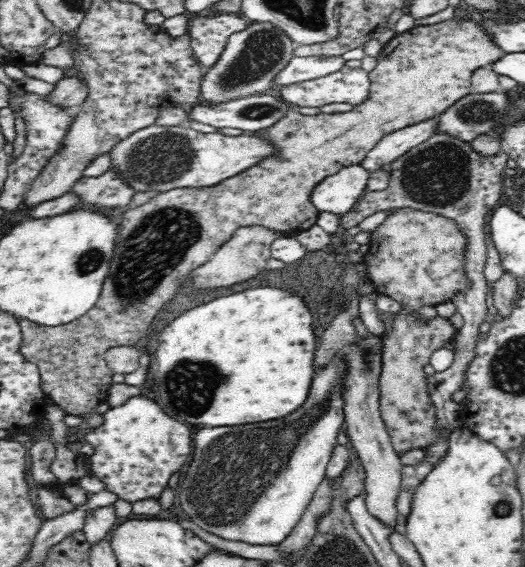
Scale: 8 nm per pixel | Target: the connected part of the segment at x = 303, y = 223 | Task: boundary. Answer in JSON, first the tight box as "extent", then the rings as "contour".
{"extent":[18,16,506,416],"contour":[[[469,16],[464,18],[442,21],[432,25],[415,26],[414,29],[406,31],[404,33],[397,34],[394,36],[386,45],[384,45],[382,51],[379,53],[378,65],[376,68],[369,73],[369,80],[371,81],[369,87],[368,99],[361,103],[360,105],[353,106],[352,110],[346,112],[339,112],[333,114],[326,113],[316,113],[313,116],[304,115],[295,109],[286,113],[280,121],[277,121],[274,125],[267,127],[262,132],[262,138],[267,139],[273,147],[277,147],[277,152],[275,154],[270,154],[266,156],[262,161],[256,163],[252,167],[245,169],[243,172],[237,173],[235,176],[229,177],[224,181],[221,181],[218,185],[205,187],[205,188],[176,188],[169,189],[165,192],[159,192],[156,197],[150,199],[148,203],[144,203],[141,207],[131,207],[126,212],[122,213],[122,219],[120,219],[120,235],[116,239],[116,249],[114,249],[114,257],[112,257],[112,263],[110,263],[110,269],[108,269],[108,277],[104,281],[104,287],[102,287],[102,293],[100,293],[100,299],[98,299],[98,305],[94,305],[90,311],[87,311],[82,319],[75,319],[68,323],[68,325],[60,324],[57,326],[46,326],[38,324],[36,322],[30,321],[28,319],[23,319],[23,317],[18,318],[18,325],[20,330],[22,330],[22,343],[20,343],[20,352],[24,354],[24,358],[30,362],[34,362],[40,370],[40,388],[45,393],[47,398],[54,401],[59,407],[64,410],[66,416],[68,415],[90,415],[94,408],[107,400],[107,395],[110,386],[113,384],[111,377],[112,372],[106,368],[104,364],[104,355],[110,348],[115,348],[118,346],[135,346],[141,342],[144,342],[146,333],[148,331],[148,326],[152,323],[152,319],[156,317],[156,313],[162,309],[162,305],[166,301],[170,301],[176,293],[182,291],[182,287],[186,287],[186,279],[190,277],[192,269],[204,265],[206,261],[212,257],[216,252],[216,249],[220,245],[224,245],[226,241],[234,235],[238,228],[243,228],[246,226],[264,226],[265,228],[271,229],[272,231],[282,232],[282,231],[295,231],[301,232],[306,229],[310,229],[313,225],[317,224],[317,219],[320,210],[316,208],[311,201],[310,195],[312,195],[312,189],[320,183],[325,177],[331,176],[332,174],[338,173],[340,169],[349,165],[360,164],[361,161],[366,157],[368,151],[370,151],[384,136],[389,133],[398,131],[399,129],[420,123],[425,119],[438,116],[442,114],[448,107],[454,105],[456,101],[462,99],[466,94],[474,93],[471,87],[471,77],[476,69],[482,69],[482,67],[490,66],[496,63],[498,59],[502,59],[506,53],[504,53],[494,42],[491,37],[485,32],[485,29],[481,27],[481,22],[471,19]]]}

